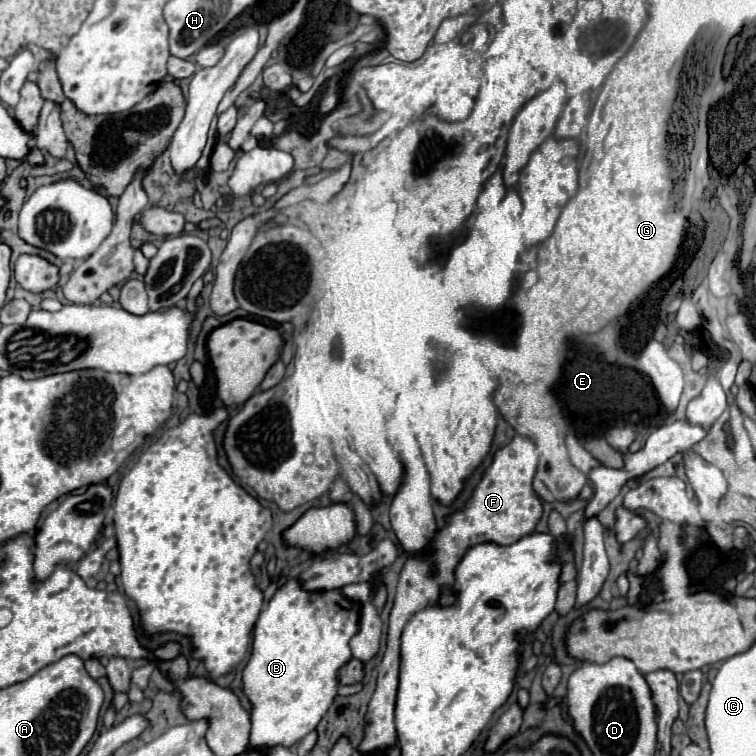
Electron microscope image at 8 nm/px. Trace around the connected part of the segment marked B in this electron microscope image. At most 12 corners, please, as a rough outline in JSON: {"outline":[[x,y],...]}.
{"outline":[[292,578],[242,674],[252,744],[318,726],[360,604]]}

